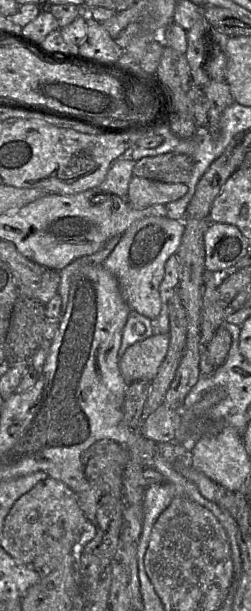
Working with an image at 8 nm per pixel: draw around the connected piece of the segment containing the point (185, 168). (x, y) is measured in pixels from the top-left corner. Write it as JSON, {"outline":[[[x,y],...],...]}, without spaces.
{"outline":[[[169,152],[140,159],[134,164],[133,175],[165,183],[187,184],[192,170],[192,157]]]}

